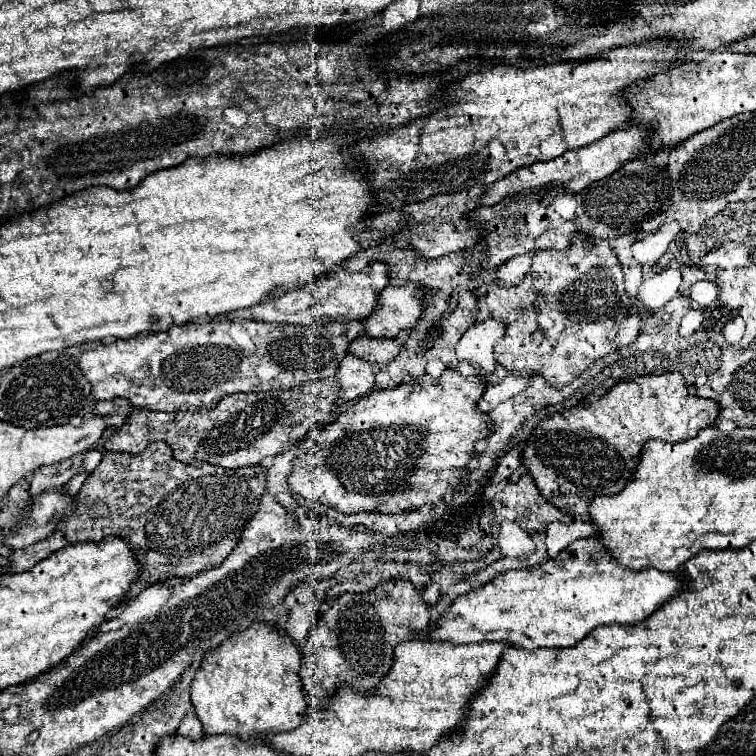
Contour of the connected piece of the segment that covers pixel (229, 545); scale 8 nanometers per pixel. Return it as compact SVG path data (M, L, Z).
M164 441L150 443L142 455L114 453L106 451L100 465L84 481L78 497L76 509L62 517L56 531L64 533L68 543L88 543L100 541L106 535L124 539L136 561L140 563L140 575L132 581L130 593L122 603L138 597L148 585L168 581L172 577L190 577L212 567L218 567L238 543L244 527L258 511L260 499L266 489L266 469L262 465L242 467L242 469L222 469L208 463L176 461L173 451Z

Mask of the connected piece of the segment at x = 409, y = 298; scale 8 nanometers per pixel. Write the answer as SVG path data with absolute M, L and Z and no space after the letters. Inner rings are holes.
M414 283L388 285L378 295L378 309L364 319L364 335L368 337L400 337L406 335L422 313L422 291Z

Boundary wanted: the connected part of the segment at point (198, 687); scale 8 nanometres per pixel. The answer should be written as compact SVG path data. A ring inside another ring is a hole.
M258 619L246 631L230 635L216 649L204 655L200 671L192 681L190 693L196 717L202 721L206 735L228 733L256 739L262 737L264 731L292 731L304 721L306 715L304 687L300 681L300 651L284 631L276 631L274 627Z

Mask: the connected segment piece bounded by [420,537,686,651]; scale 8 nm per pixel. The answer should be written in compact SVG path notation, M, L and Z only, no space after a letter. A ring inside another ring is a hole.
M588 537L570 543L554 559L548 559L528 569L506 571L494 577L494 581L488 581L486 585L462 597L456 597L452 605L438 617L438 621L430 625L428 633L424 637L420 635L420 639L450 641L452 645L504 641L510 647L530 649L530 651L538 647L572 647L598 625L610 625L610 623L634 625L646 619L660 605L664 605L678 591L682 591L682 587L686 587L686 581L682 581L682 575L678 573L662 573L658 569L642 569L636 573L626 567L620 567L606 553L598 537Z

